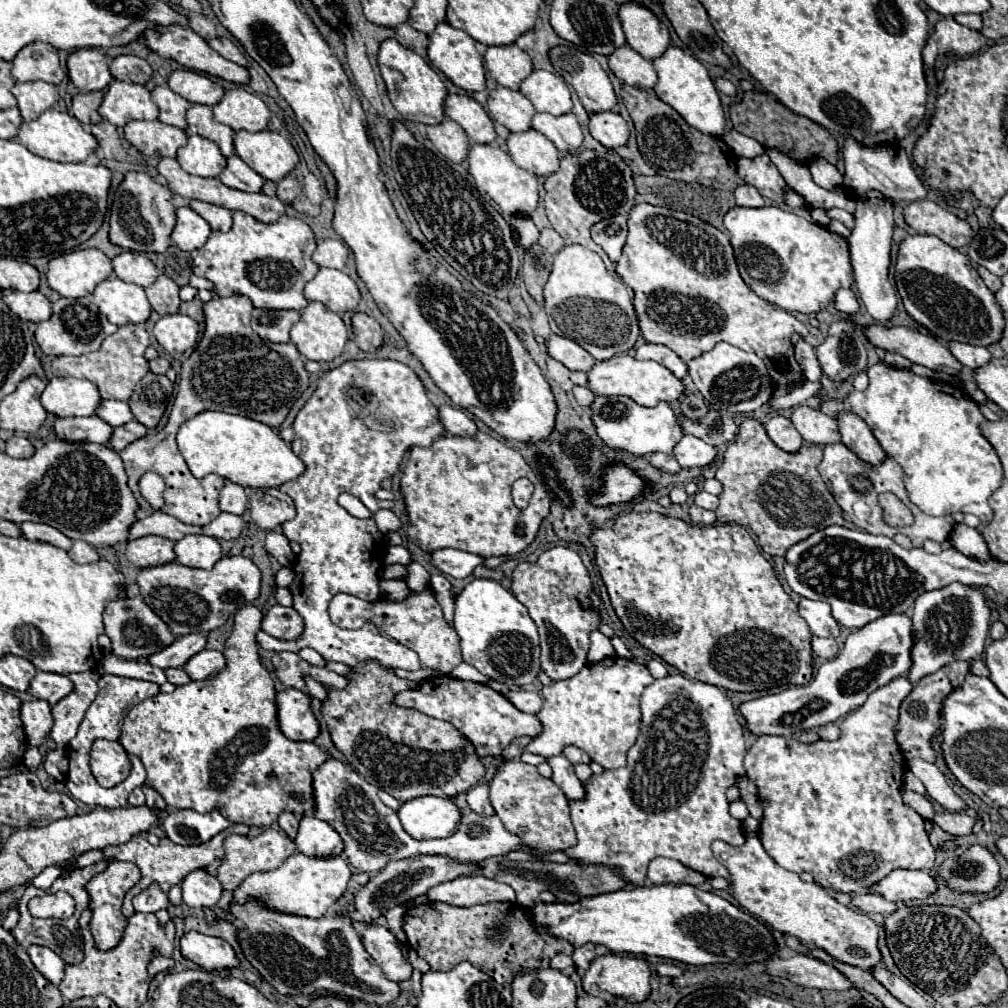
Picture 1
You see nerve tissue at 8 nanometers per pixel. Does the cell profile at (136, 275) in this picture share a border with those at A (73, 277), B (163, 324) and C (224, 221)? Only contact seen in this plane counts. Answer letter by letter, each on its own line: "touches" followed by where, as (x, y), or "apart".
A: touches (112, 267)
B: apart
C: apart

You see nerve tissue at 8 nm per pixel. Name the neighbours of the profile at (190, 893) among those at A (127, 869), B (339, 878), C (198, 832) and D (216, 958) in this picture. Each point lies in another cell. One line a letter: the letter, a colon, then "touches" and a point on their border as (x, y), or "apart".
A: apart
B: touches (207, 906)
C: apart
D: apart

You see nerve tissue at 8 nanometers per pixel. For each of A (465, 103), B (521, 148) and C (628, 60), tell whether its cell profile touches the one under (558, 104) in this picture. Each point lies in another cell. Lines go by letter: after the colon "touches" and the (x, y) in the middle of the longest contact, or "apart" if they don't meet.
A: apart
B: apart
C: apart

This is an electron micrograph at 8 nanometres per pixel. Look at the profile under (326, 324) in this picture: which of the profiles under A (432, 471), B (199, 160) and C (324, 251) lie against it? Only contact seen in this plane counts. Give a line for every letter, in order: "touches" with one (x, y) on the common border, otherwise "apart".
A: apart
B: apart
C: apart

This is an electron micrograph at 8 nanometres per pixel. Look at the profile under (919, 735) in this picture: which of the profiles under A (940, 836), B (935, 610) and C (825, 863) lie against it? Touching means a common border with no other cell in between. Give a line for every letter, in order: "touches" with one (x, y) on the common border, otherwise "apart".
A: apart
B: touches (942, 667)
C: touches (898, 723)

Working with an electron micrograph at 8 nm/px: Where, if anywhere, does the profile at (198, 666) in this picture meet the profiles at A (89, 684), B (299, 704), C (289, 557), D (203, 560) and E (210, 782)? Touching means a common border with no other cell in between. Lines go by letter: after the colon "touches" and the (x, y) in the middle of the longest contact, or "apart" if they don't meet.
A: apart
B: apart
C: apart
D: apart
E: touches (216, 673)

